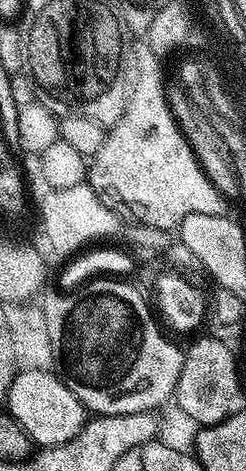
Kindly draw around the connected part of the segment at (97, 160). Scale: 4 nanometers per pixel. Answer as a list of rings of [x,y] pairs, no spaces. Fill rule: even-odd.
[[[145,41],[124,48],[127,60],[125,112],[106,134],[103,149],[91,156],[87,182],[98,193],[114,191],[137,214],[136,222],[172,232],[180,228],[183,217],[191,217],[191,213],[226,214],[227,201],[205,176],[173,120],[169,102],[165,100],[167,76],[161,72],[162,56],[153,52],[148,42],[141,42]]]

